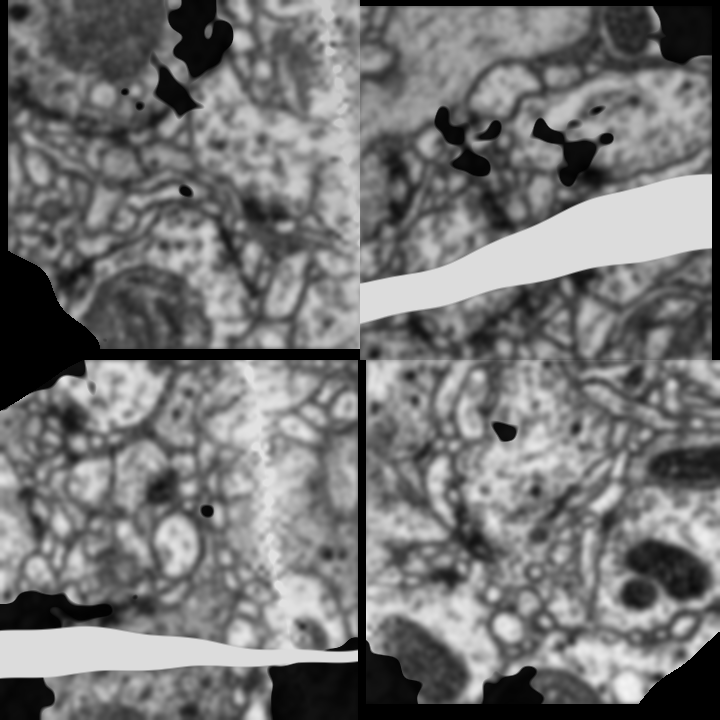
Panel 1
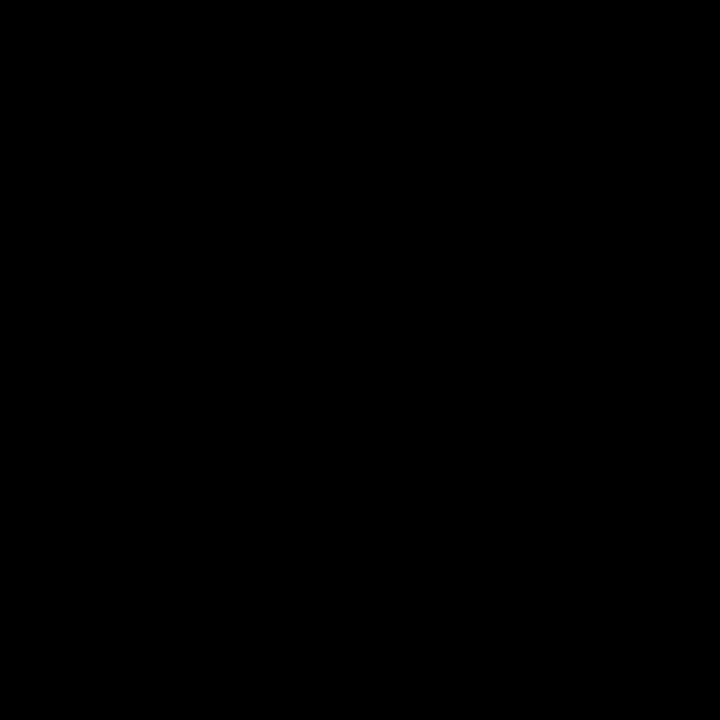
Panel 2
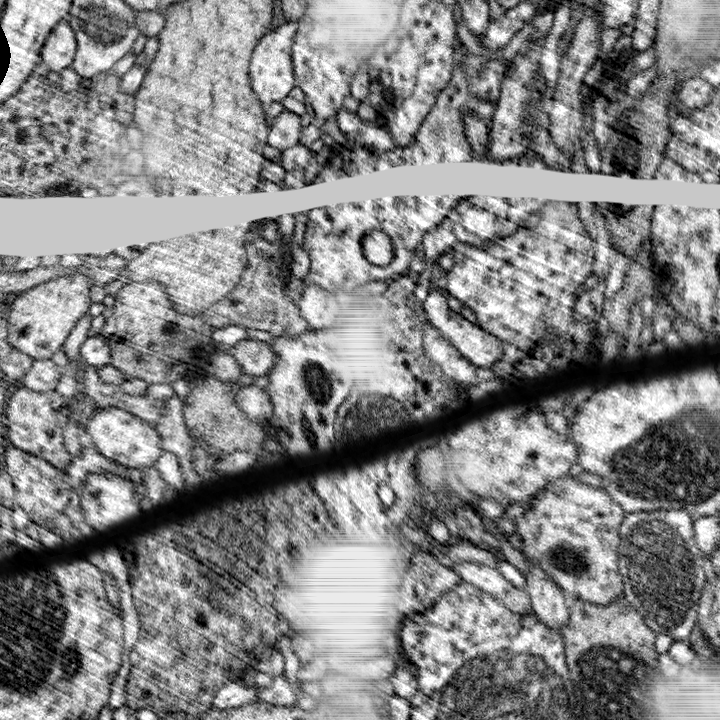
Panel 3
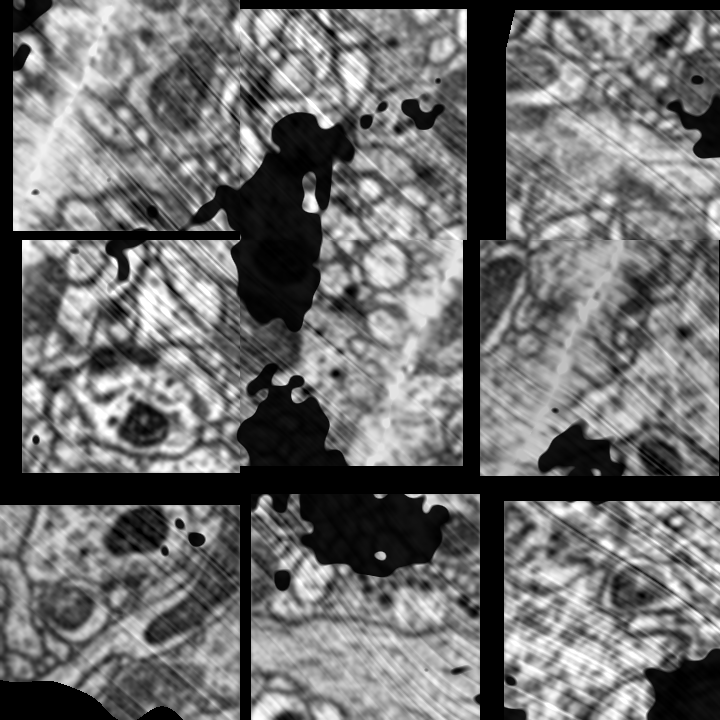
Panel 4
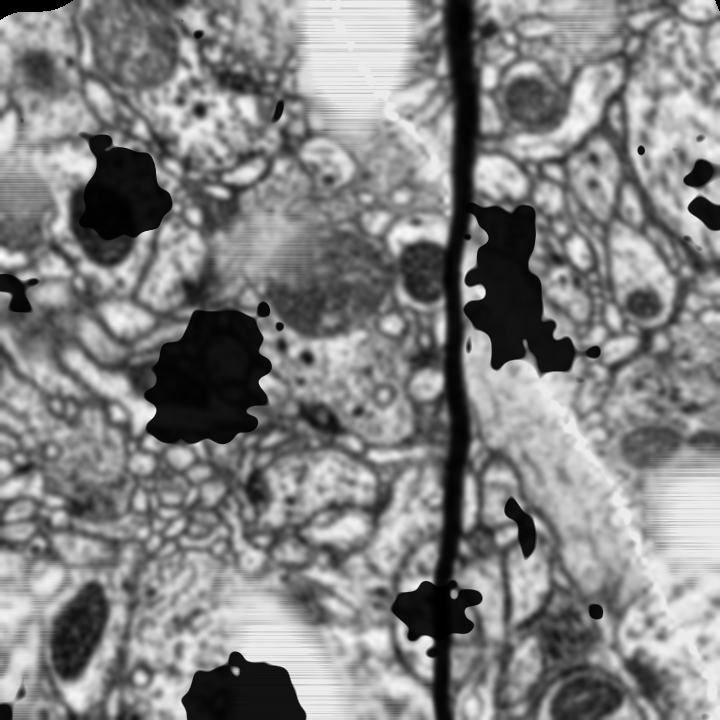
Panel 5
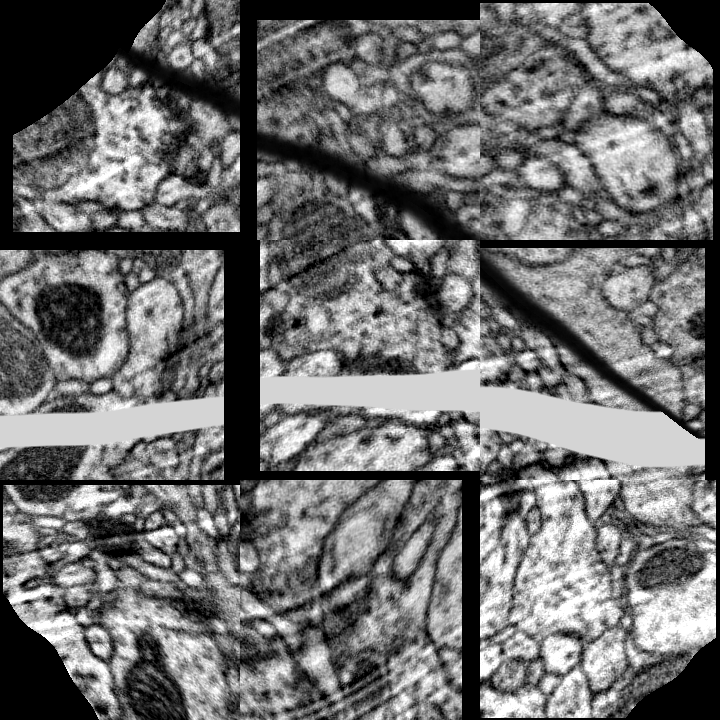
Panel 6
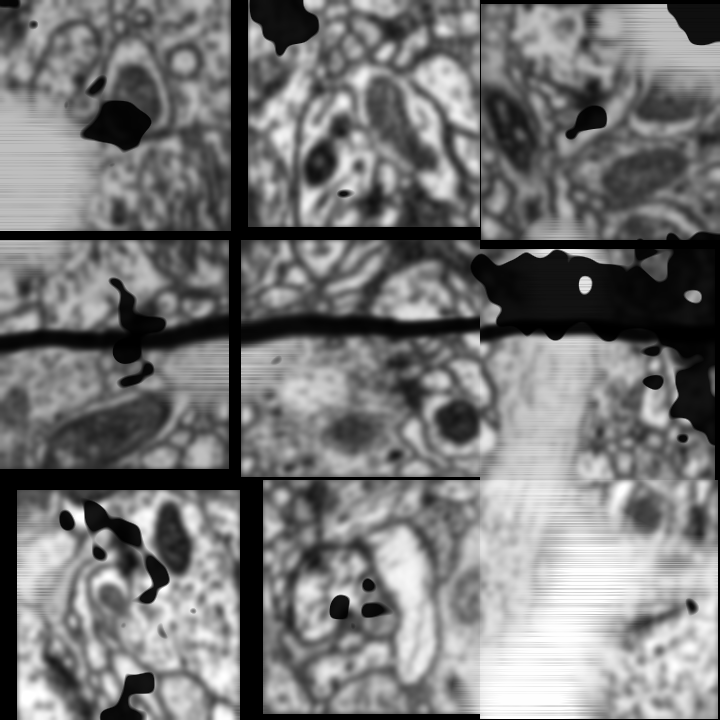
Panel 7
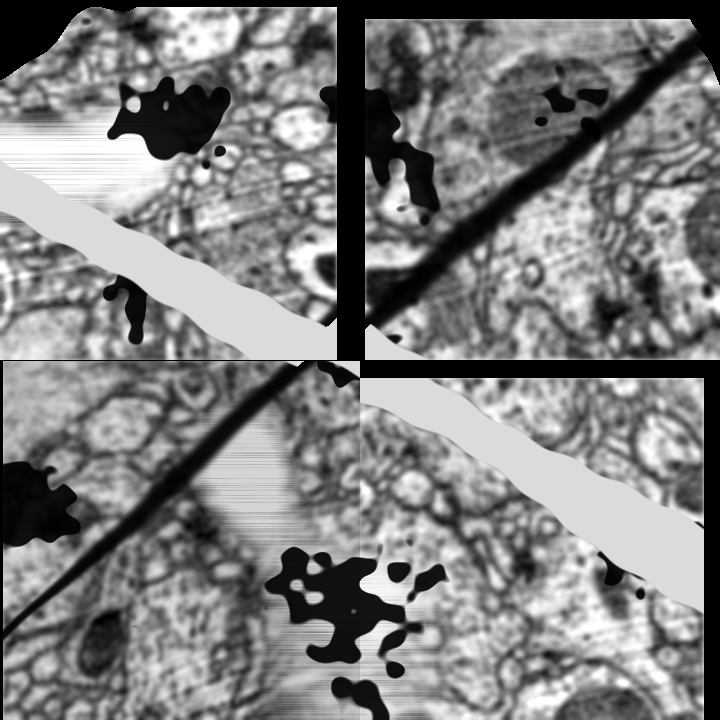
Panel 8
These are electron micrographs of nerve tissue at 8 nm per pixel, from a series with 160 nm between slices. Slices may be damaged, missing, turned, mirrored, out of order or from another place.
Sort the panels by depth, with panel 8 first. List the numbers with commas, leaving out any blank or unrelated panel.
8, 1, 3, 6, 5, 4, 7

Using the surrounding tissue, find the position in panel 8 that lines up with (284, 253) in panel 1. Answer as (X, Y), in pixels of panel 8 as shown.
(625, 342)

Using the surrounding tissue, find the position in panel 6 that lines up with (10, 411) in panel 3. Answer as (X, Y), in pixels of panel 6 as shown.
(574, 72)

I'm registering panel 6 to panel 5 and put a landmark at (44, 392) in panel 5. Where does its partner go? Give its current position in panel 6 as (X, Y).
(63, 499)

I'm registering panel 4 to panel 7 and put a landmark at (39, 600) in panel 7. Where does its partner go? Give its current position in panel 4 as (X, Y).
(46, 676)

